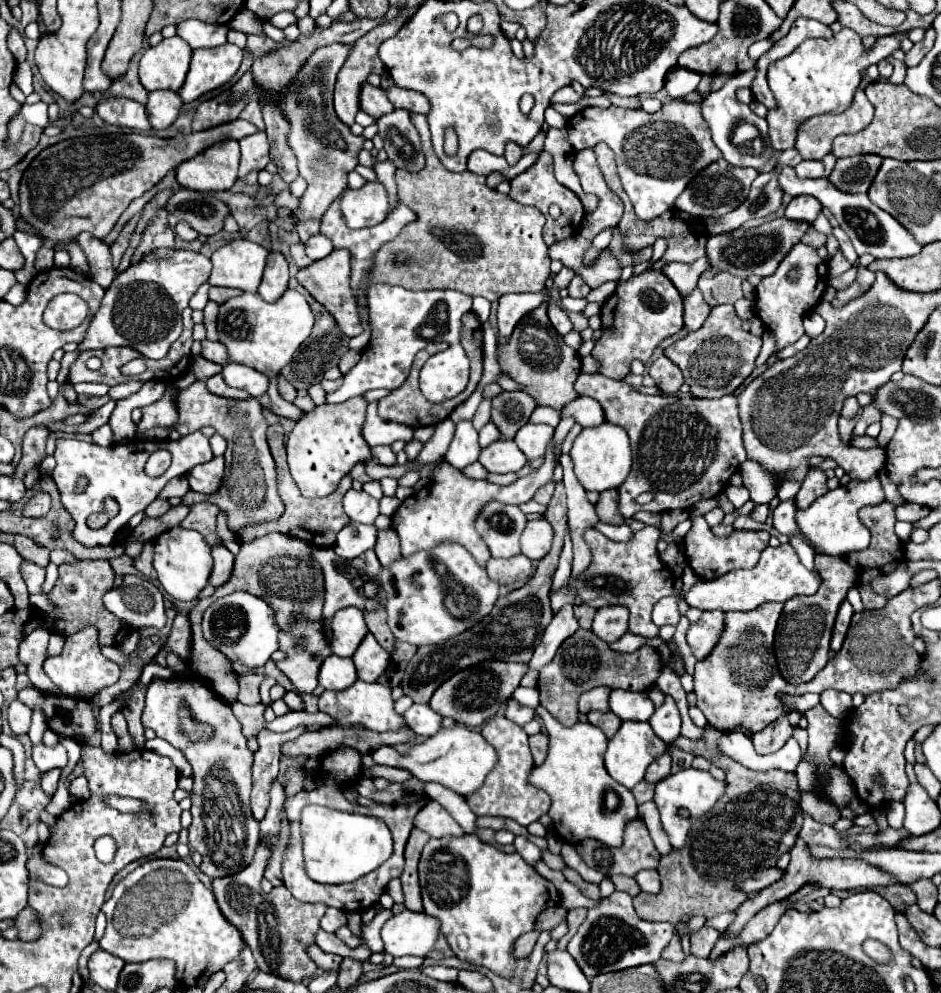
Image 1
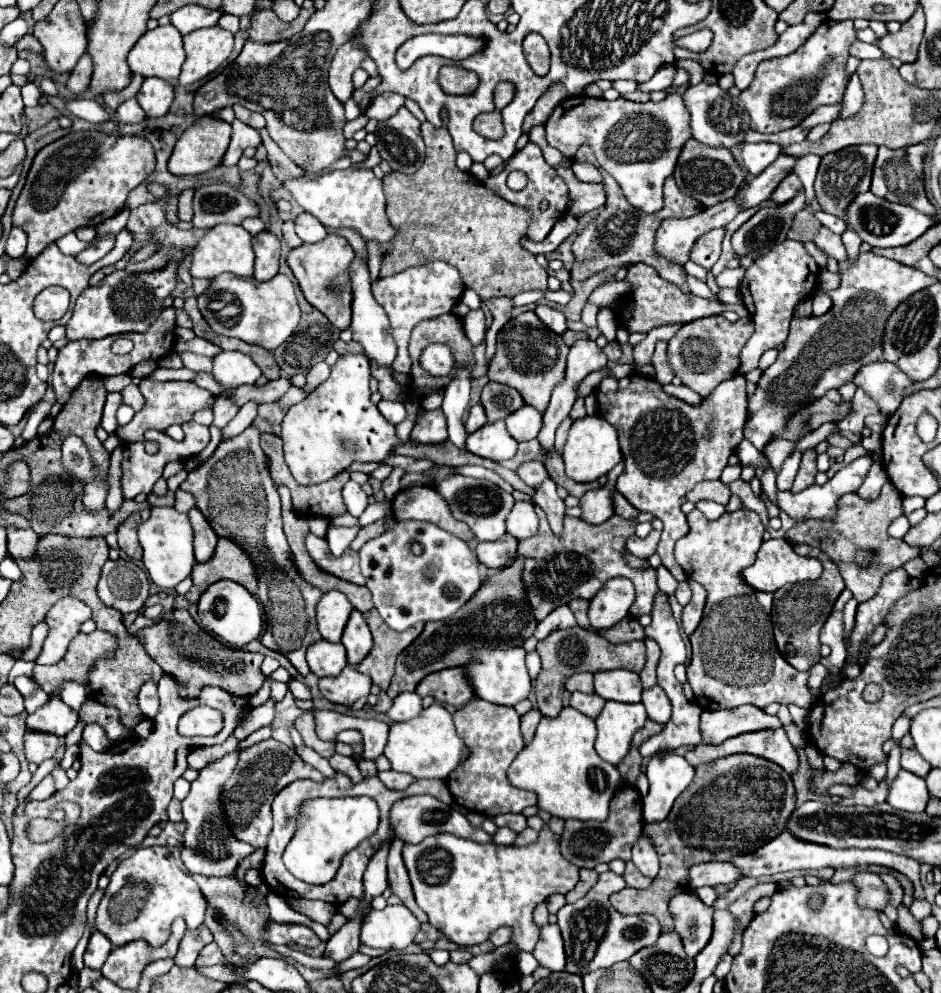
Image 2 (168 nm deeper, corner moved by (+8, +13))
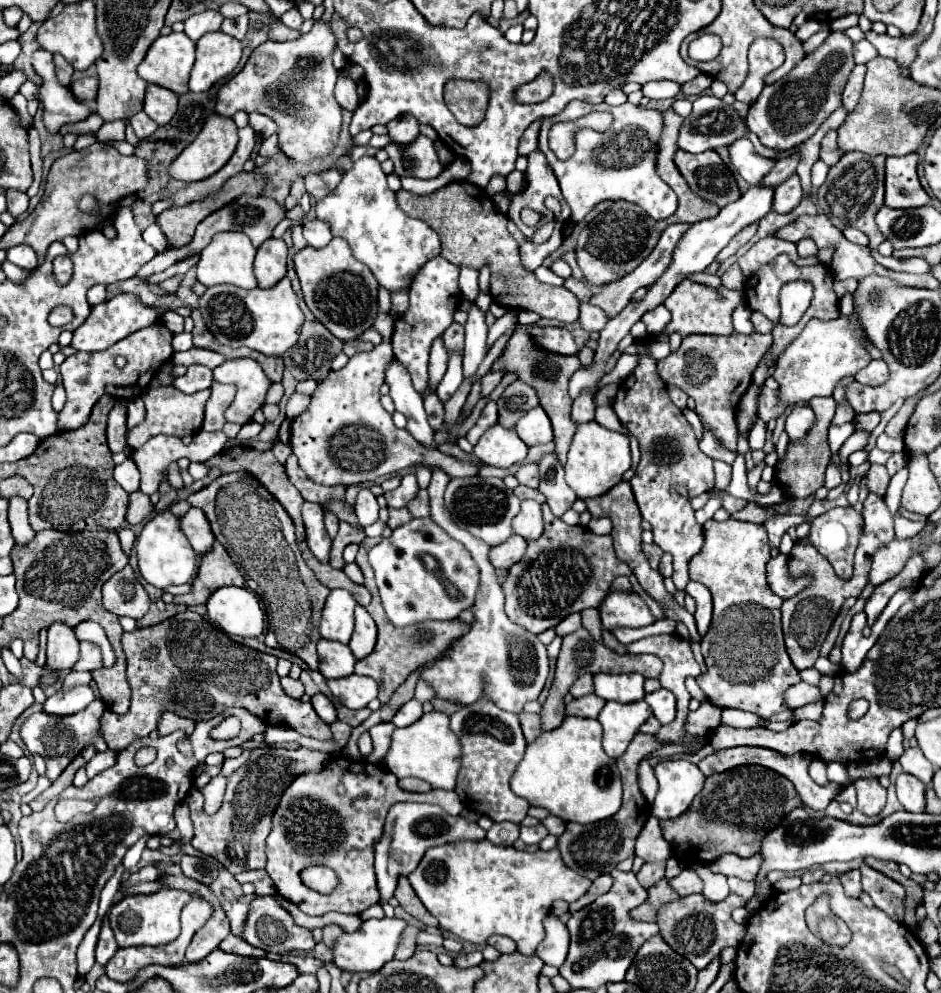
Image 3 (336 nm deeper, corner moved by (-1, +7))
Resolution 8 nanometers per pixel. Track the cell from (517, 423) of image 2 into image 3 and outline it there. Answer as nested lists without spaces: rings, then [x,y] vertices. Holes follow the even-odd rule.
[[[541,406],[529,410],[515,426],[519,438],[527,444],[527,446],[535,446],[535,444],[547,444],[553,440],[553,430],[551,430],[551,422],[545,414],[545,410]]]

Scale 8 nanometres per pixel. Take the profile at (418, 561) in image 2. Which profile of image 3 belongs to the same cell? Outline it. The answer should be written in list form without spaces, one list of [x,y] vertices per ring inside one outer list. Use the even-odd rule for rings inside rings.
[[[413,518],[409,524],[393,530],[389,538],[383,538],[369,550],[369,564],[375,570],[375,582],[389,622],[397,628],[413,626],[427,620],[455,620],[461,610],[467,610],[475,602],[479,588],[479,568],[475,566],[469,550],[451,538],[431,518]]]

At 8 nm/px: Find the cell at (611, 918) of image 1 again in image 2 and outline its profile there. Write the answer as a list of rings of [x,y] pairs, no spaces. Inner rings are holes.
[[[614,872],[600,874],[596,886],[590,888],[590,892],[558,910],[558,926],[562,930],[564,938],[564,950],[566,950],[566,970],[578,976],[584,976],[592,970],[610,968],[616,962],[628,960],[634,952],[638,952],[644,946],[654,944],[660,936],[660,924],[652,916],[622,916],[616,912],[610,904],[610,894],[620,892],[626,888],[626,882],[622,876]]]

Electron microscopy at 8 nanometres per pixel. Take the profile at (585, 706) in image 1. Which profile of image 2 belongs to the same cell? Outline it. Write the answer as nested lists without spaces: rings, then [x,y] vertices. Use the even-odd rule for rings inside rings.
[[[582,672],[582,674],[574,674],[566,680],[566,690],[568,692],[584,692],[584,694],[592,694],[594,692],[594,682],[592,682],[592,674],[590,672]]]

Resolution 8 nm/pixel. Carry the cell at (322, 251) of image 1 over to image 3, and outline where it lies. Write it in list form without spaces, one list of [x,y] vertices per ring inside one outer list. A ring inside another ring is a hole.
[[[313,218],[313,220],[309,220],[309,222],[303,224],[303,236],[305,236],[307,244],[313,246],[313,248],[323,248],[333,238],[329,226],[325,222],[321,222],[319,218]]]

